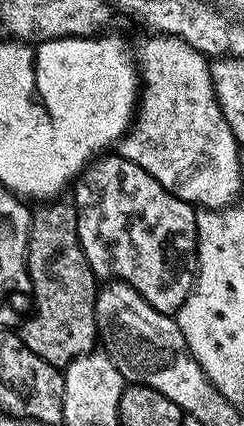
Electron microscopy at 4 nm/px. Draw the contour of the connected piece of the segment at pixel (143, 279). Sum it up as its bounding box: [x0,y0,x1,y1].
[75,154,197,314]

